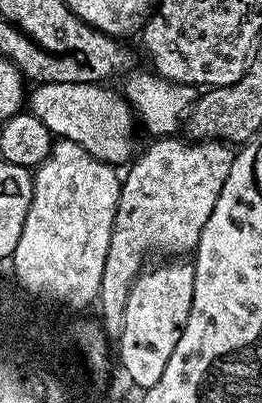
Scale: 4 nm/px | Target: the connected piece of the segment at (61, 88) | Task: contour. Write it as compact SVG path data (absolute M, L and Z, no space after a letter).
M46 82L37 84L35 88L36 90L33 93L31 90L30 93L30 112L38 119L42 119L42 123L46 123L46 127L57 138L78 143L86 151L90 151L90 155L94 155L100 161L105 161L107 165L113 167L120 167L120 164L123 166L133 160L132 119L134 121L134 112L132 106L119 92L116 94L112 89L103 89L106 88L103 84L90 82Z

